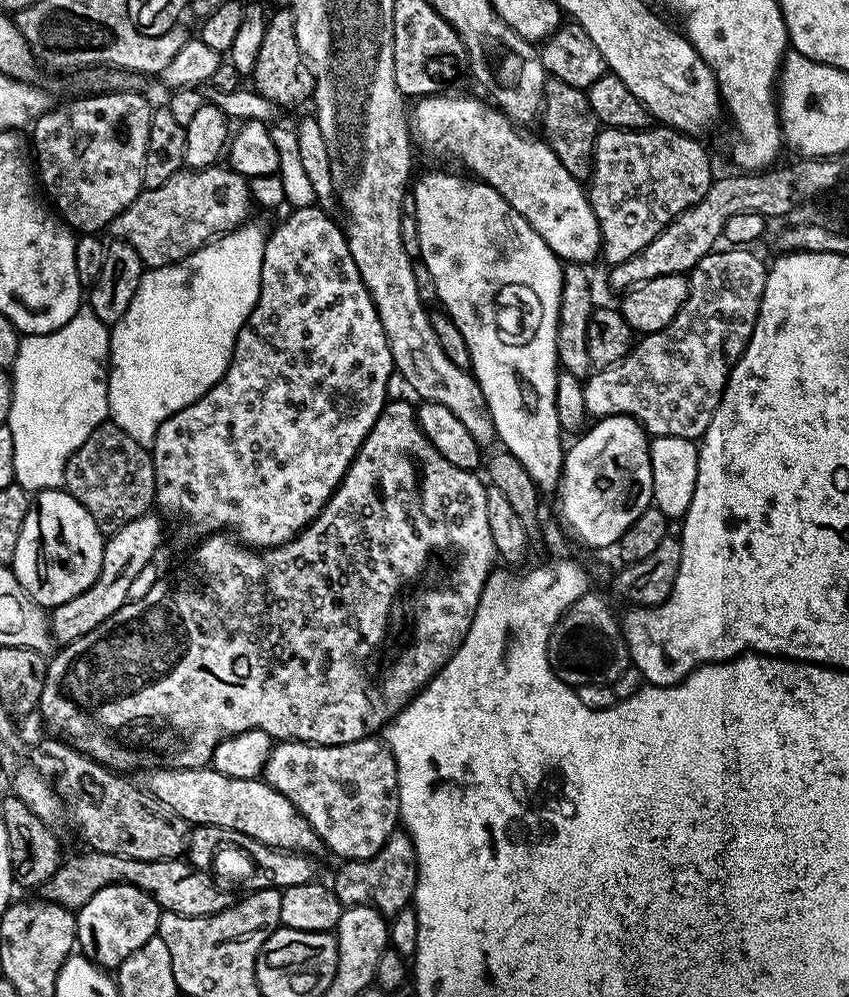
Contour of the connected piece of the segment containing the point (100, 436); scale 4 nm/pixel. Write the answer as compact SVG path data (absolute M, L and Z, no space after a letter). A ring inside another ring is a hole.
M100 424L94 434L70 454L64 471L64 488L88 511L90 518L94 518L101 532L117 532L126 522L145 515L151 509L148 507L153 507L156 479L151 451L134 442L117 424Z

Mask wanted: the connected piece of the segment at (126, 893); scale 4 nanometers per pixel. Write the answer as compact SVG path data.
M106 886L76 912L76 942L79 951L101 968L115 970L122 962L126 962L126 958L130 958L130 954L134 954L134 950L138 950L138 946L146 946L146 942L157 935L161 911L154 898L138 890L138 886Z

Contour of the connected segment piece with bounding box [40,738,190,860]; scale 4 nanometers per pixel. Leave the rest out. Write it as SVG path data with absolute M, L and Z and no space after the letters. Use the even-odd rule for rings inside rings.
M63 739L44 740L40 748L56 763L56 780L54 788L58 793L59 803L63 811L68 812L76 832L85 840L87 847L102 854L118 854L122 858L142 858L143 860L174 860L185 855L190 835L190 825L183 820L170 806L166 806L158 798L151 796L143 787L131 784L127 775L104 767L97 760L91 760L82 752L69 746Z

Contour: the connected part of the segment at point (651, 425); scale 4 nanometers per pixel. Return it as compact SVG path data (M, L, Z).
M728 246L725 249L725 252L707 252L693 266L688 276L688 297L670 326L641 335L626 358L609 368L593 371L583 381L589 417L632 416L652 438L673 436L699 441L703 437L716 416L732 367L740 361L754 334L769 269L769 265L763 264L747 247Z

